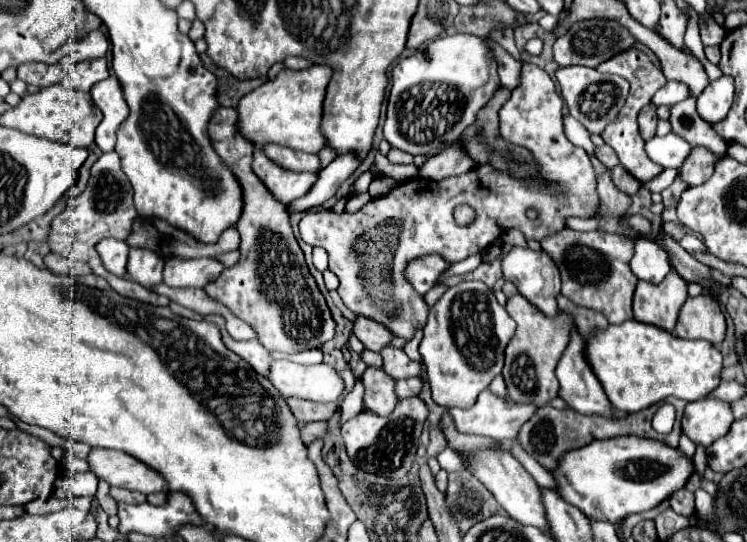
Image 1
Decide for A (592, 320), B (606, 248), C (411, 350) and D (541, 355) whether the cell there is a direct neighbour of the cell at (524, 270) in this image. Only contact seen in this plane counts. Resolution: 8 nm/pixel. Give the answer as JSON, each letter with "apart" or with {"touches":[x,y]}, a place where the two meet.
{"A":{"touches":[556,301]},"B":{"touches":[555,264]},"C":"apart","D":{"touches":[537,306]}}

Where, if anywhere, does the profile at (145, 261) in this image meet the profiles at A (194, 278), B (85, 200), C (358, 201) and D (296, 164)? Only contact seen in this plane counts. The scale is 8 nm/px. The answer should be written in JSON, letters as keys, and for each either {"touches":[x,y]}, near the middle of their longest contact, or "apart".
{"A":{"touches":[163,269]},"B":{"touches":[139,283]},"C":"apart","D":"apart"}

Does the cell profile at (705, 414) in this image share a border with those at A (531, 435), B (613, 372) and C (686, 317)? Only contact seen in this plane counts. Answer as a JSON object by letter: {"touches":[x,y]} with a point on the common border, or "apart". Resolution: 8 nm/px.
{"A":{"touches":[682,418]},"B":{"touches":[696,400]},"C":"apart"}

